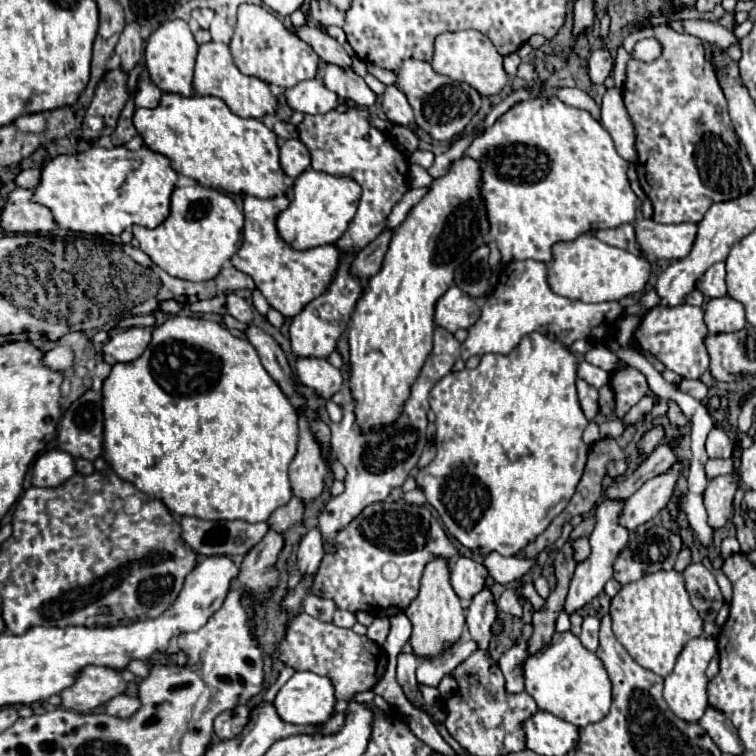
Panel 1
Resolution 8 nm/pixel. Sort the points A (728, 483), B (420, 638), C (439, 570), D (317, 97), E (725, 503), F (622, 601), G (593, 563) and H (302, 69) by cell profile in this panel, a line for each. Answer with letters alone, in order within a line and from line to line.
A E
B C
D
F
G
H

